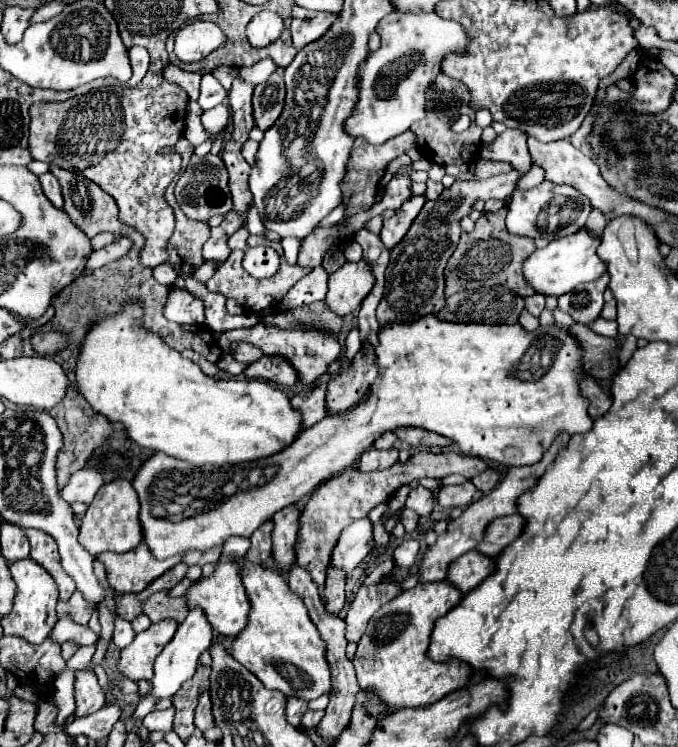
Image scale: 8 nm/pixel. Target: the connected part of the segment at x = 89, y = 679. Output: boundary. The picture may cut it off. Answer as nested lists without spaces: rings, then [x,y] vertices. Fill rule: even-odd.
[[[78,670],[74,686],[76,686],[76,710],[74,710],[74,714],[78,718],[94,714],[96,710],[100,710],[106,704],[104,690],[100,688],[94,672]]]

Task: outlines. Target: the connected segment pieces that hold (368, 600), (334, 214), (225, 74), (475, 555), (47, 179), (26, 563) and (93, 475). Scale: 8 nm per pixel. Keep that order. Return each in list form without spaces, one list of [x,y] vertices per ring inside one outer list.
[[[382,580],[372,586],[362,586],[356,594],[356,600],[350,604],[350,610],[346,614],[346,638],[350,642],[360,642],[370,618],[390,602],[394,596],[402,594],[402,586],[392,580]]]
[[[340,204],[328,216],[326,216],[317,226],[317,228],[331,226],[339,222],[344,217],[345,206]]]
[[[220,66],[220,68],[216,68],[214,72],[212,72],[212,76],[224,86],[224,88],[230,88],[232,86],[232,82],[234,82],[234,78],[236,78],[236,68],[230,68],[230,66]]]
[[[472,550],[468,554],[464,554],[462,558],[458,558],[450,568],[448,568],[448,582],[452,582],[454,586],[458,586],[458,590],[462,590],[464,594],[474,590],[478,584],[482,584],[492,572],[496,570],[494,566],[494,558]]]
[[[48,172],[48,174],[42,174],[42,176],[40,176],[40,184],[42,184],[42,190],[44,190],[46,198],[48,198],[56,208],[62,210],[64,198],[62,198],[62,190],[60,190],[60,184],[58,184],[56,176],[50,174],[50,172]]]
[[[24,558],[10,564],[12,578],[16,582],[16,596],[14,596],[14,608],[12,612],[2,618],[4,634],[20,636],[30,644],[40,644],[46,640],[58,620],[56,616],[56,602],[58,602],[58,588],[54,586],[54,578],[46,574],[46,570],[38,568],[32,558]]]
[[[88,466],[88,468],[82,468],[70,476],[66,488],[60,490],[60,496],[70,504],[72,502],[90,504],[94,500],[94,494],[100,490],[102,484],[104,484],[102,474]]]

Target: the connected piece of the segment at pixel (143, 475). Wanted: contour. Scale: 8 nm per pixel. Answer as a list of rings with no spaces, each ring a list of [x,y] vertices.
[[[424,316],[420,318],[420,322],[412,322],[410,326],[408,324],[390,324],[386,328],[380,330],[378,334],[378,340],[380,344],[376,346],[376,356],[378,356],[378,368],[380,368],[380,374],[378,378],[374,380],[372,388],[370,388],[370,394],[364,402],[360,402],[358,406],[354,406],[352,410],[344,412],[344,414],[332,414],[332,416],[326,416],[324,420],[320,420],[318,424],[314,424],[312,428],[306,428],[304,432],[298,434],[298,438],[288,446],[284,448],[282,452],[270,456],[270,458],[264,458],[264,460],[258,460],[258,462],[246,462],[246,464],[238,464],[238,466],[202,466],[202,468],[194,468],[190,466],[188,462],[182,462],[182,460],[176,460],[176,458],[170,458],[162,452],[156,452],[152,458],[148,458],[148,462],[138,470],[138,476],[134,478],[134,490],[138,492],[138,498],[140,498],[140,522],[142,522],[142,530],[144,530],[144,542],[148,544],[148,548],[152,550],[152,554],[158,558],[158,560],[164,560],[164,558],[170,558],[174,554],[184,554],[188,550],[208,550],[212,546],[222,546],[226,542],[228,536],[252,536],[252,532],[264,524],[266,520],[270,520],[274,516],[274,512],[286,508],[286,506],[292,506],[292,504],[298,504],[302,500],[306,500],[322,482],[330,480],[334,474],[340,474],[344,468],[352,466],[370,446],[376,438],[380,438],[384,432],[392,432],[396,428],[404,428],[404,426],[416,426],[416,428],[424,428],[424,430],[430,430],[430,432],[436,432],[436,434],[442,434],[450,440],[454,440],[460,450],[468,456],[476,456],[476,458],[484,458],[484,460],[492,460],[492,462],[498,462],[498,464],[504,464],[504,466],[526,466],[526,464],[534,464],[534,462],[540,462],[542,460],[542,454],[550,448],[550,444],[562,434],[584,434],[588,430],[592,430],[592,418],[588,416],[588,398],[582,396],[580,392],[580,384],[582,384],[582,378],[588,376],[588,370],[584,368],[584,350],[580,350],[580,342],[574,338],[574,334],[568,332],[568,328],[564,326],[558,326],[558,324],[550,324],[550,326],[540,326],[536,328],[534,332],[526,332],[520,324],[456,324],[456,322],[442,322],[438,320],[436,316]]]

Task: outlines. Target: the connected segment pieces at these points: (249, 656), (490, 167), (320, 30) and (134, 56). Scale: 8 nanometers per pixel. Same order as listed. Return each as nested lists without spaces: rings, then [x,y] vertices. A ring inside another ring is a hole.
[[[246,560],[240,562],[244,564],[242,582],[250,596],[252,610],[248,626],[234,640],[232,656],[252,670],[266,688],[278,690],[286,698],[294,696],[304,700],[304,690],[314,690],[316,696],[332,696],[332,670],[326,662],[326,642],[322,642],[304,602],[290,592],[286,580],[278,572]]]
[[[480,158],[476,162],[476,170],[474,170],[474,178],[488,178],[494,174],[502,174],[502,172],[510,172],[512,166],[506,162],[496,162],[496,160],[488,160],[488,158]]]
[[[302,6],[292,8],[292,42],[300,50],[302,46],[316,42],[326,34],[326,28],[330,28],[338,20],[338,14],[322,14],[322,12],[312,12]]]
[[[132,46],[130,48],[130,66],[132,66],[132,78],[126,82],[126,84],[120,84],[120,86],[136,86],[148,72],[148,52],[142,48],[142,46]]]

